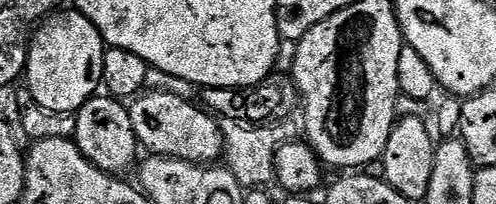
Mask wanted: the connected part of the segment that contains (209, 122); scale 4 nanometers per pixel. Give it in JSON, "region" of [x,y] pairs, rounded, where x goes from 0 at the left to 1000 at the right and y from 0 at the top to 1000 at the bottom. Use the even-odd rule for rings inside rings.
{"region":[[[294,446],[268,480],[258,529],[280,716],[321,770],[359,770],[393,799],[438,794],[452,750],[448,618],[413,529],[393,515],[373,495],[359,446]]]}

